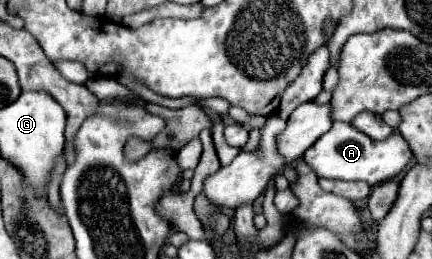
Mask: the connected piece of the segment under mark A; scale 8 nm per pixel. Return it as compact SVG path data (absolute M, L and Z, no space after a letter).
M334 121L332 129L324 133L306 153L304 161L312 167L318 177L326 179L342 179L342 181L366 181L370 187L378 183L386 183L404 173L408 163L414 159L410 147L406 145L400 133L392 133L384 141L374 141L354 129L350 123Z

